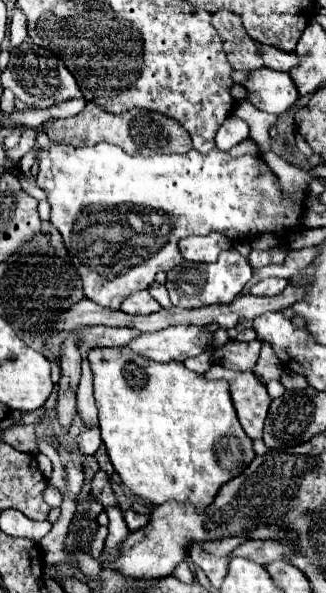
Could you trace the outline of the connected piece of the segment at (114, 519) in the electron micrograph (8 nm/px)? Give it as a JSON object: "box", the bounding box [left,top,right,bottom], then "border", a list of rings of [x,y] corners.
{"box":[105,506,129,548],"border":[[[109,506],[105,508],[107,516],[109,516],[109,534],[107,534],[107,540],[105,540],[105,548],[113,548],[113,544],[119,544],[121,540],[125,540],[125,536],[129,534],[129,528],[123,520],[123,512],[117,508],[117,506]]]}

